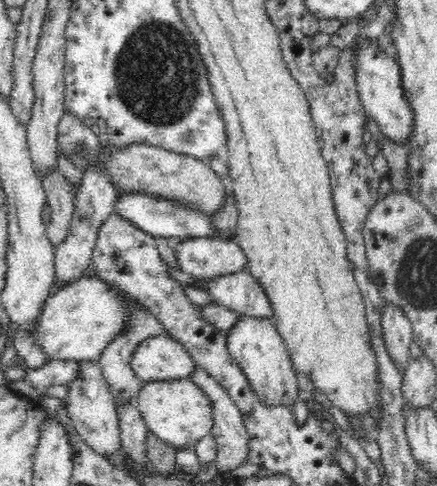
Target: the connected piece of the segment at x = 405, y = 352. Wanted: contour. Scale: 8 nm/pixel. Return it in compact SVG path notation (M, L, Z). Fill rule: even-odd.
M388 303L382 310L381 324L385 348L400 372L404 373L406 362L410 362L408 359L413 342L413 326L398 306Z

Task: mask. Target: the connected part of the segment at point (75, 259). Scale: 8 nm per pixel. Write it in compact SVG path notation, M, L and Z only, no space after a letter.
M94 164L84 169L82 182L75 190L74 212L70 221L68 236L55 249L55 283L66 286L80 280L84 271L93 264L93 250L96 244L98 230L107 218L114 212L117 188L107 176L101 164Z

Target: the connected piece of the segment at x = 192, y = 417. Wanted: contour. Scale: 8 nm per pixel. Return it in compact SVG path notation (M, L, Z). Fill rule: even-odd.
M188 377L144 382L137 396L137 408L147 429L162 442L175 448L194 446L211 433L214 425L209 398Z

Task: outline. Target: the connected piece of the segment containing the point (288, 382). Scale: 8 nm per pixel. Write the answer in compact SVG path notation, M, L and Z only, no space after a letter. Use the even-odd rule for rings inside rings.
M240 315L238 322L225 334L230 357L240 365L258 399L267 406L294 406L299 390L295 375L297 371L293 369L284 339L277 332L273 320Z

